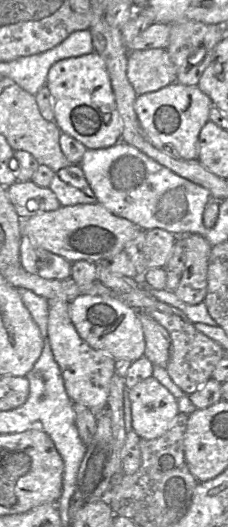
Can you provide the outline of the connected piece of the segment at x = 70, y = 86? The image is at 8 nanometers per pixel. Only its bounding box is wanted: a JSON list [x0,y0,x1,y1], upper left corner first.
[46,51,123,149]

